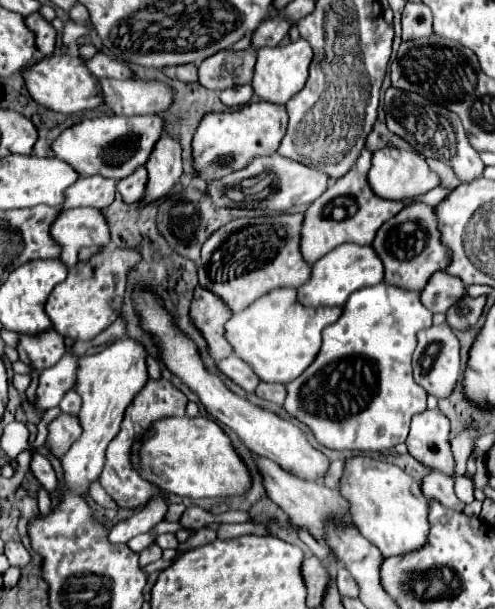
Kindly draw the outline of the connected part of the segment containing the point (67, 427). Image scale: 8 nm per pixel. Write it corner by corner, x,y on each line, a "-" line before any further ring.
63,413
57,419
53,419
49,423
49,435
47,435
51,453
57,457
63,457
63,453
67,453
67,449
79,439
79,433
81,433
79,417
71,417

